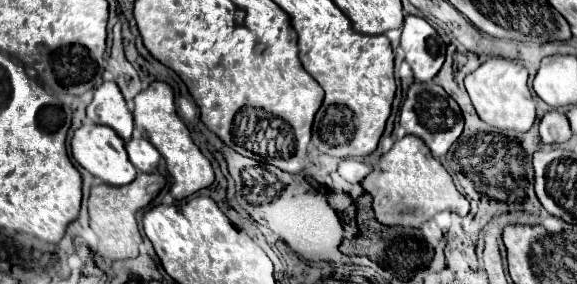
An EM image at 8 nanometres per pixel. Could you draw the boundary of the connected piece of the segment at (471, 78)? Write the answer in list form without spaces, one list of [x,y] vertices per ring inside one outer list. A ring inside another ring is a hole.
[[[490,58],[478,70],[468,74],[464,84],[480,120],[484,120],[486,124],[516,132],[526,132],[532,128],[536,120],[536,108],[528,88],[528,70],[522,64],[506,58]]]

